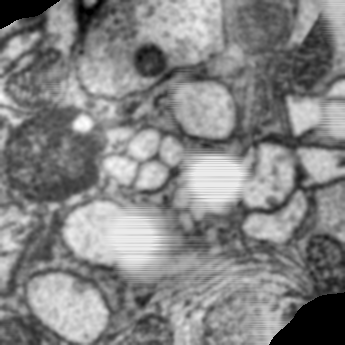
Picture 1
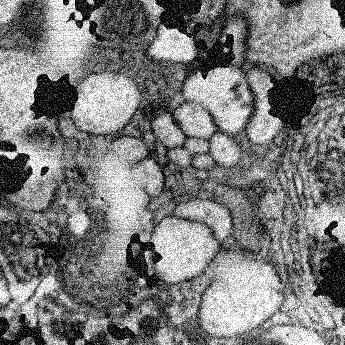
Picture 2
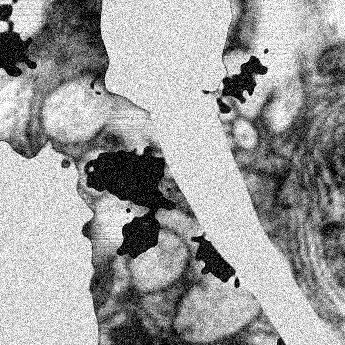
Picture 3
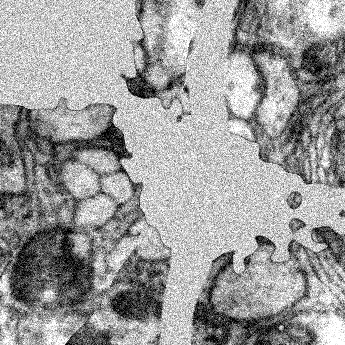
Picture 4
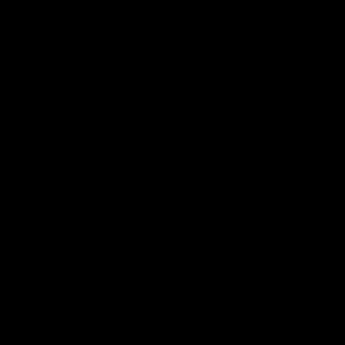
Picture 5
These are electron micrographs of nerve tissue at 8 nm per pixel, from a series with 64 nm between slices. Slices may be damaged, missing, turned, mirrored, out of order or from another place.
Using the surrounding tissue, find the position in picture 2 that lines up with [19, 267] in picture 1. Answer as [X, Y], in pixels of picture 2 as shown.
[191, 334]

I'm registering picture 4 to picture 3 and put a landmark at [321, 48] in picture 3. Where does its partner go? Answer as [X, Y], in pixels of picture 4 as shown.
[306, 48]

